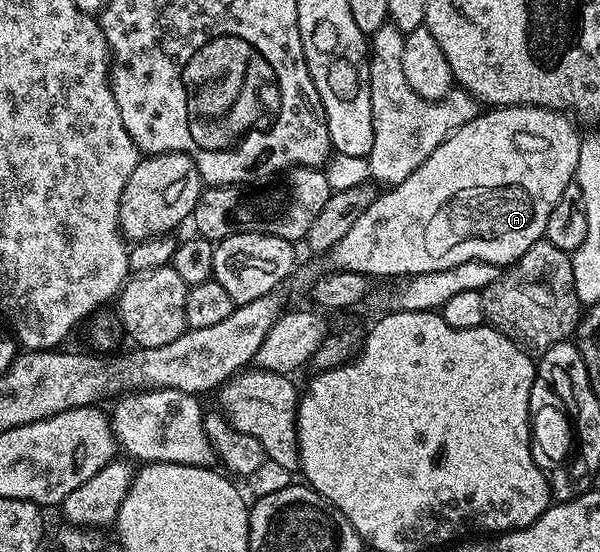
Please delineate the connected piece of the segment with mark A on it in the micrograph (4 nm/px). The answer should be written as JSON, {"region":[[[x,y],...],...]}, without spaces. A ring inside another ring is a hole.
{"region":[[[523,104],[513,108],[492,106],[481,111],[479,116],[466,122],[466,126],[462,126],[457,132],[450,134],[450,138],[446,138],[446,142],[442,142],[442,146],[438,146],[438,150],[434,150],[434,154],[430,154],[430,158],[426,158],[426,162],[422,162],[422,166],[418,166],[418,170],[414,170],[414,174],[410,174],[410,178],[406,178],[401,184],[391,185],[387,190],[381,191],[377,195],[376,201],[366,210],[362,210],[362,214],[358,214],[354,226],[350,226],[350,231],[346,233],[346,238],[342,238],[342,242],[333,246],[330,253],[331,267],[342,272],[357,272],[369,278],[375,278],[375,276],[403,278],[430,274],[434,270],[450,270],[450,266],[462,266],[462,262],[474,262],[475,260],[490,262],[497,266],[515,265],[520,257],[525,256],[532,247],[541,243],[546,230],[546,222],[550,218],[550,210],[554,210],[554,206],[558,202],[558,198],[562,198],[566,186],[570,186],[575,181],[582,139],[581,133],[576,133],[575,127],[577,128],[577,125],[571,115],[555,112],[553,108],[531,108]]]}

